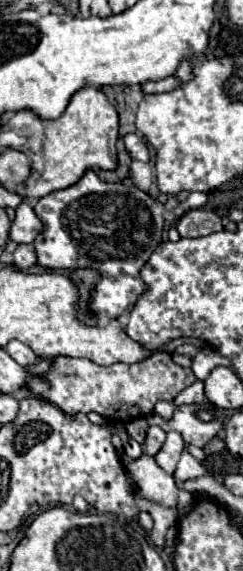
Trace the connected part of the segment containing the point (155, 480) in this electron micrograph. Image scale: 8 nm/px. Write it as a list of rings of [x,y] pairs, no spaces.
[[[143,454],[141,458],[131,460],[125,468],[131,484],[139,490],[139,494],[145,500],[157,502],[165,508],[177,506],[179,488],[175,478],[167,474],[163,468],[159,468],[151,456]]]

